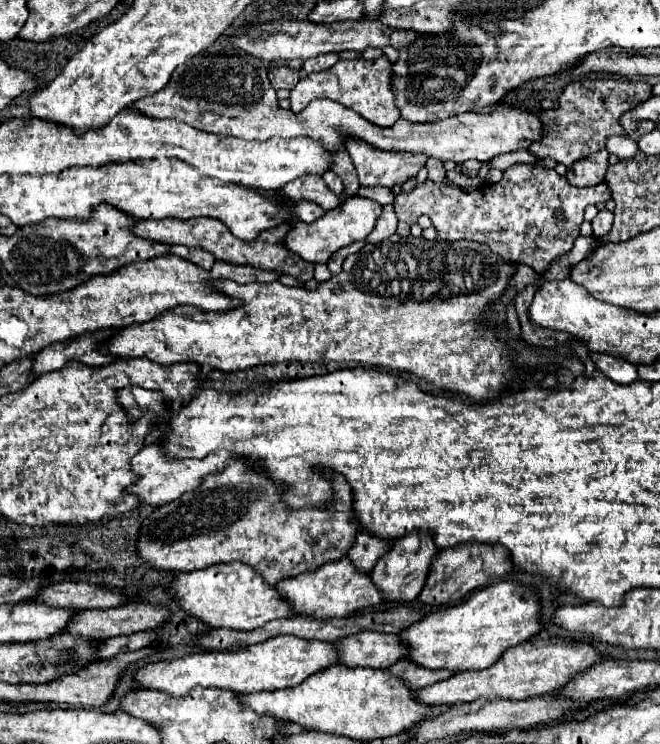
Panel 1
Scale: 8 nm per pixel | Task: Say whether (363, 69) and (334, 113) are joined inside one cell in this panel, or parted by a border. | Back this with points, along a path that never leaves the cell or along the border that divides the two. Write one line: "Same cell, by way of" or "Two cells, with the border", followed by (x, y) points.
Two cells, with the border (295, 112), (301, 112), (314, 100), (328, 99), (339, 102), (347, 109), (350, 108), (350, 110), (360, 114), (368, 122), (375, 124)

